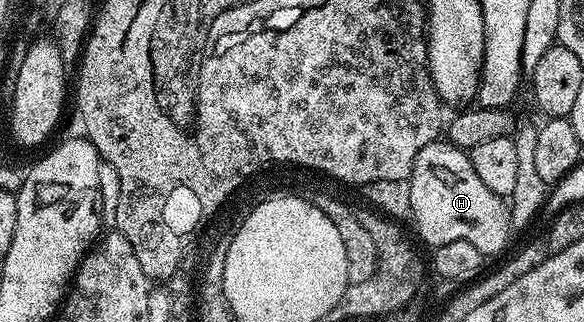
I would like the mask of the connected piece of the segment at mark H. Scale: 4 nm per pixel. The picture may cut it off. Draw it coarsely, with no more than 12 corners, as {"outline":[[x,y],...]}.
{"outline":[[427,144],[407,179],[412,225],[436,248],[506,253],[509,206],[469,154]]}

